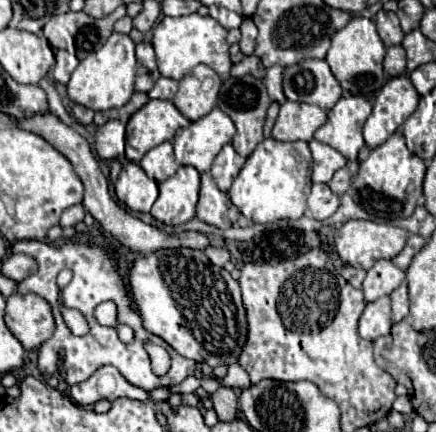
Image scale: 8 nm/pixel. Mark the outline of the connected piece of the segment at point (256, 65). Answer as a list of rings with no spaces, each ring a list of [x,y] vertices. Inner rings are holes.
[[[247,56],[239,64],[235,64],[233,70],[231,70],[231,76],[235,76],[235,78],[241,78],[243,74],[251,74],[251,76],[263,80],[265,78],[265,68],[263,68],[263,64],[257,56]]]

